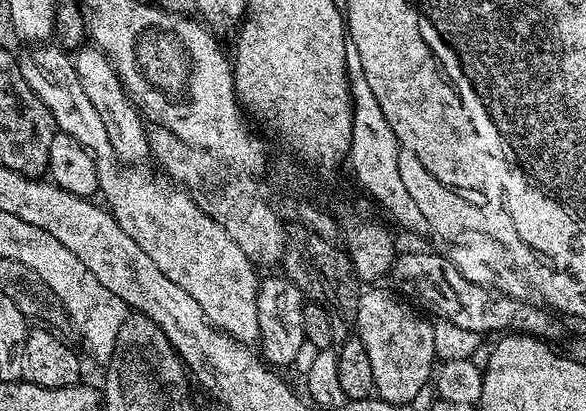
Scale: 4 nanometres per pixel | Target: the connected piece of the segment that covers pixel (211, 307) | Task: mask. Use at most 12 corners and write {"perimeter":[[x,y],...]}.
{"perimeter":[[60,44],[27,87],[92,155],[100,196],[151,263],[243,345],[259,273],[188,189],[117,160]]}

